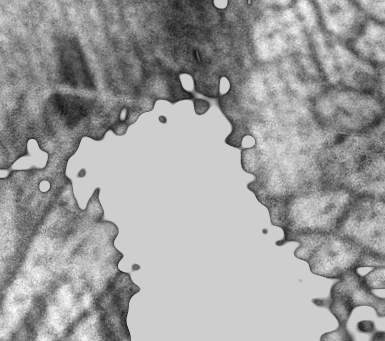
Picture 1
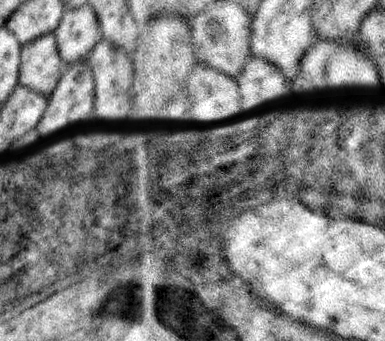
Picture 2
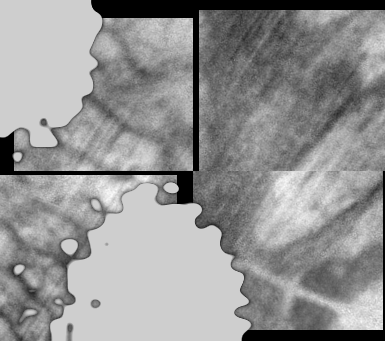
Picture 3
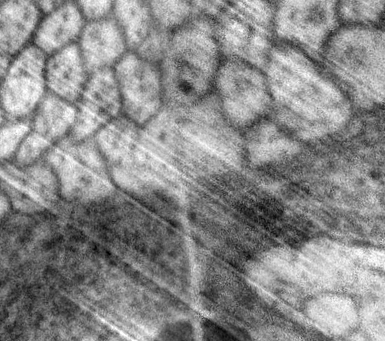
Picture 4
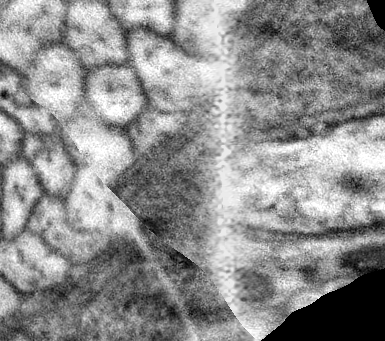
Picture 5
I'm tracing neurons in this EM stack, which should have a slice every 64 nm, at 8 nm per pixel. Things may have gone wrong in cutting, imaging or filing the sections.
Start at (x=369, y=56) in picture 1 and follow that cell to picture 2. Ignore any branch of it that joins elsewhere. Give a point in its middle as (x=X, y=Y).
(x=41, y=66)

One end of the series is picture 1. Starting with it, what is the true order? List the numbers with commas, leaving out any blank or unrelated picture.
1, 3, 4, 2, 5

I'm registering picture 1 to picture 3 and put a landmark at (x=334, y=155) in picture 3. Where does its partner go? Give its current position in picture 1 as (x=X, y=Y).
(x=106, y=250)

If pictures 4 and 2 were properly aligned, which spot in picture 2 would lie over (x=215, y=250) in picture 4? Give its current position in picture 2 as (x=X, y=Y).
(x=171, y=206)

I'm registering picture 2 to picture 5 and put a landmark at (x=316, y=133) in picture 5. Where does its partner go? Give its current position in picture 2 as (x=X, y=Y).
(x=352, y=227)

